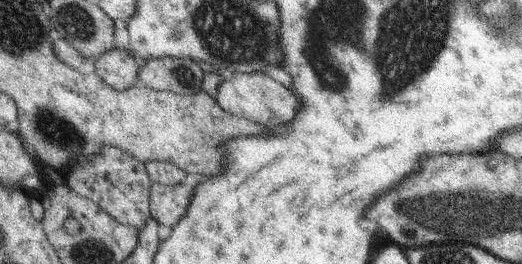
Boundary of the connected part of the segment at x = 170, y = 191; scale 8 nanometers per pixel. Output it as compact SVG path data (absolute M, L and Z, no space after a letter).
M195 179L194 186L188 187L181 183L168 182L154 183L152 189L153 216L165 226L177 226L190 212L194 200L195 186L201 180Z

